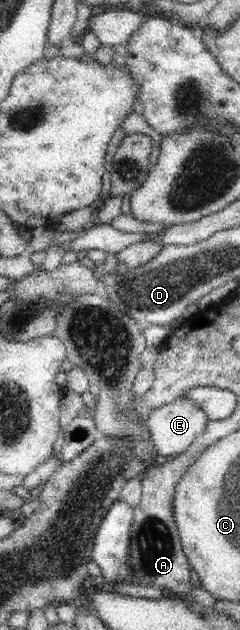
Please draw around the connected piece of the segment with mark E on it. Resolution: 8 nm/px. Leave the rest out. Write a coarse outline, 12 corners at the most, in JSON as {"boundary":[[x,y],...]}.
{"boundary":[[180,398],[145,420],[163,460],[202,436],[203,410]]}

